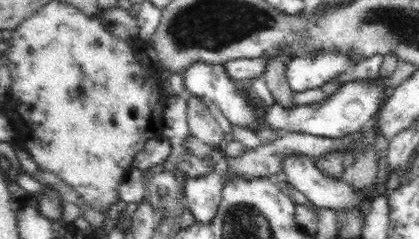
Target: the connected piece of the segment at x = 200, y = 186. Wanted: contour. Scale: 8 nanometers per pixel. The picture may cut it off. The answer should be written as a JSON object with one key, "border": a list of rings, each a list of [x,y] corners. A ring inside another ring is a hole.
{"border":[[[220,155],[211,174],[199,178],[189,178],[185,182],[184,204],[190,209],[196,221],[210,222],[218,210],[221,190],[227,181],[229,160]]]}

